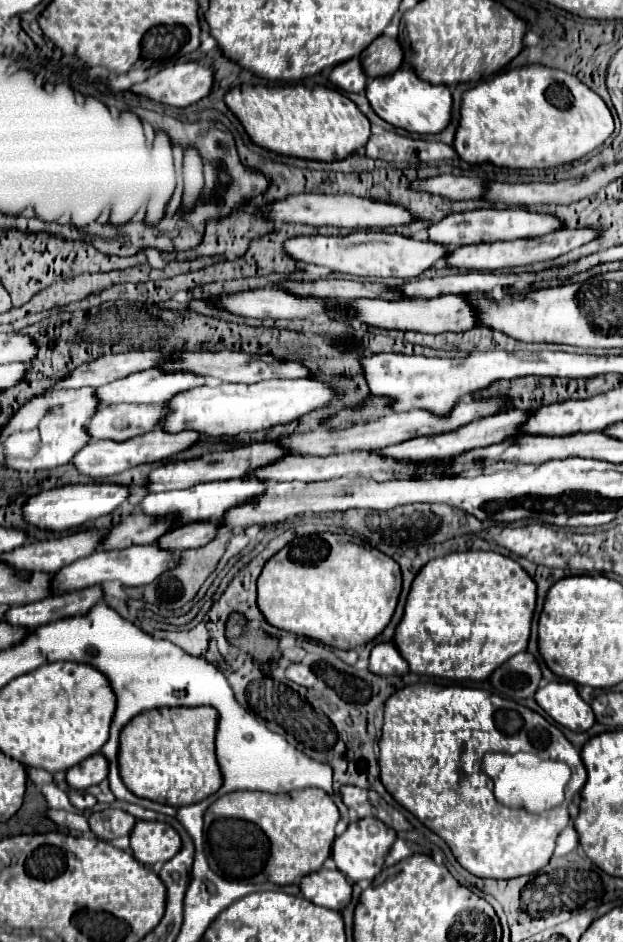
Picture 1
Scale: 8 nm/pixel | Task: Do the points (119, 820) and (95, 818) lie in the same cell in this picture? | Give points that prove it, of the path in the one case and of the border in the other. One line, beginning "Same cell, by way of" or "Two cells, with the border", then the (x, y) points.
Same cell, by way of (114, 815)

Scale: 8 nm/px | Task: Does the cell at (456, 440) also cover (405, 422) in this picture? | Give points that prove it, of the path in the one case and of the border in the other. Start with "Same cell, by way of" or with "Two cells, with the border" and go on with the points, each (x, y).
Two cells, with the border (391, 446), (421, 436), (446, 434), (475, 420)

